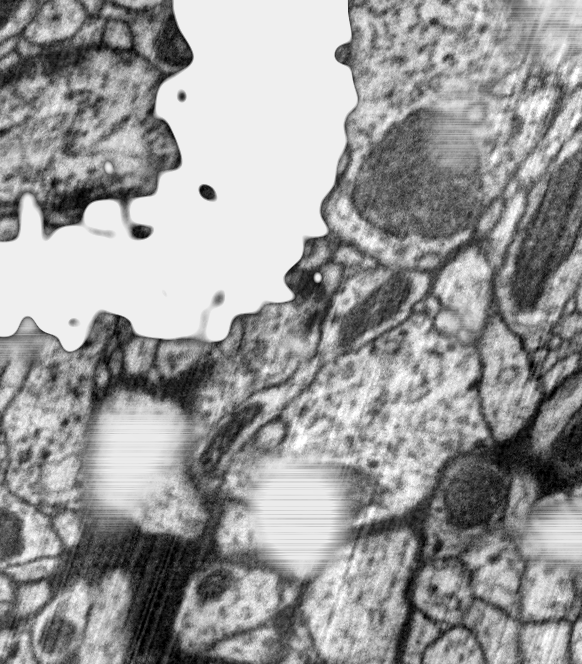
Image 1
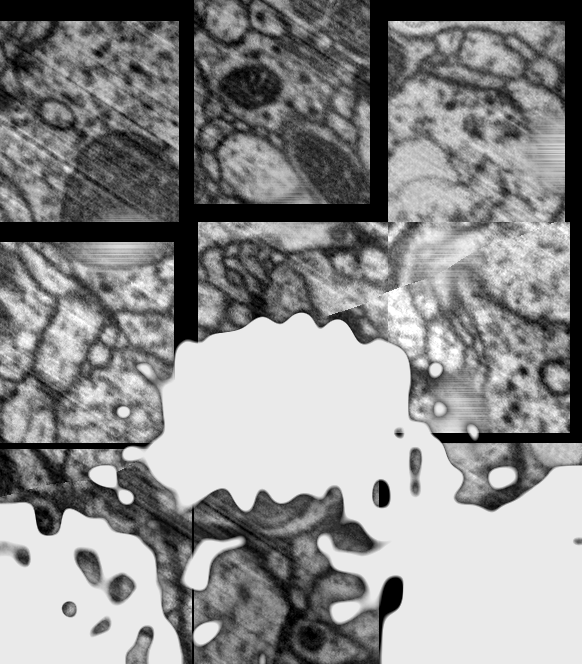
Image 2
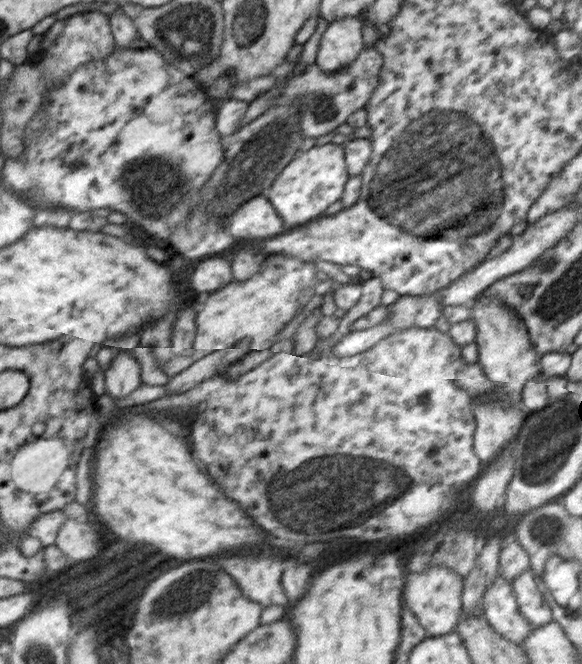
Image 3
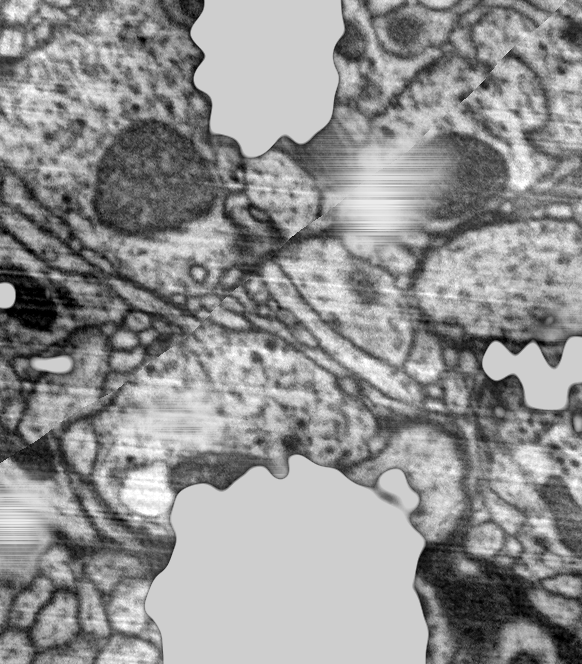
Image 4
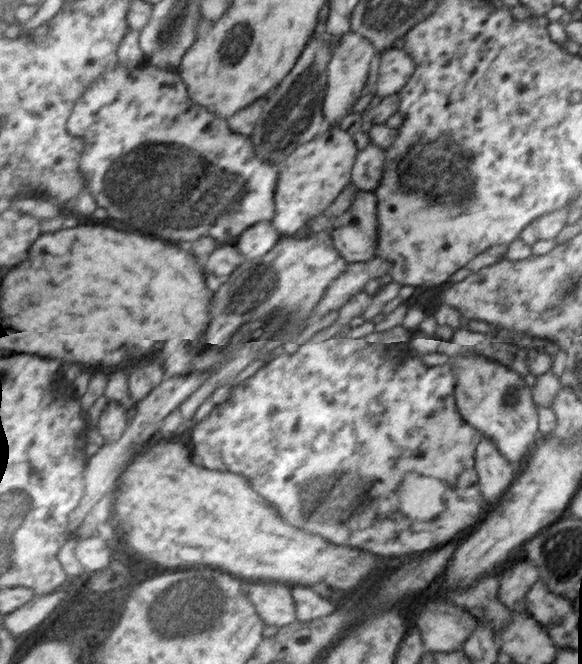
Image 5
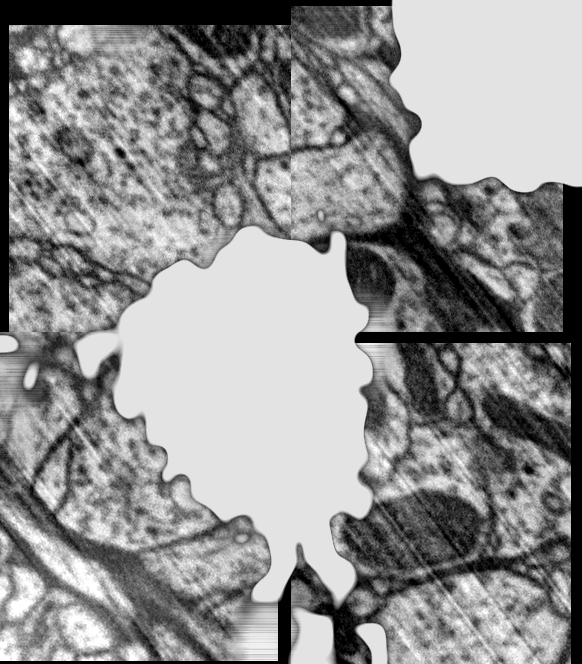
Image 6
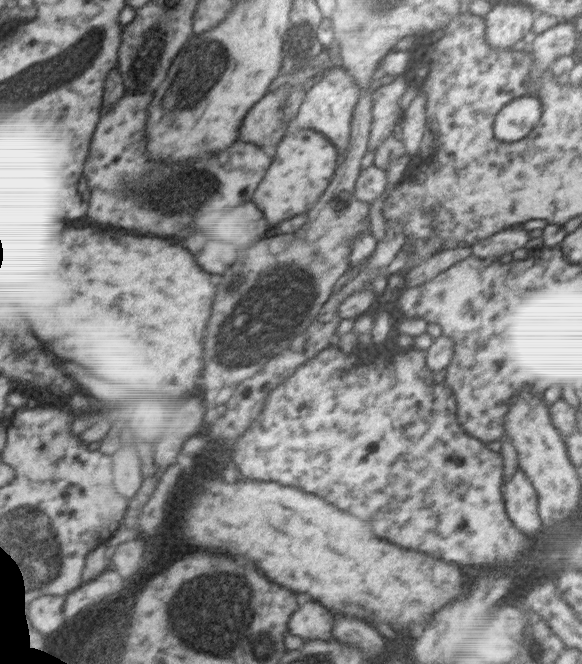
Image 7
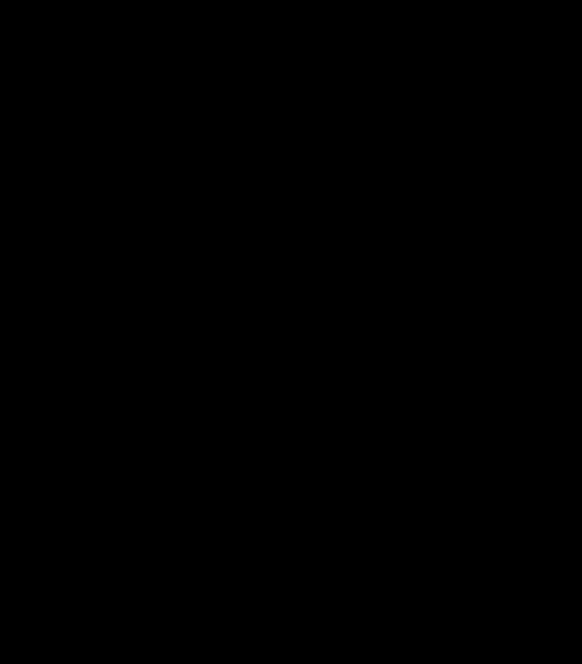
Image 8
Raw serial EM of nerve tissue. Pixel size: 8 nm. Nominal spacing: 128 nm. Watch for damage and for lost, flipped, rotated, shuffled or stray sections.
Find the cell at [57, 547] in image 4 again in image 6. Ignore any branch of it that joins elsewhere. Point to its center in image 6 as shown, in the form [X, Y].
[31, 587]

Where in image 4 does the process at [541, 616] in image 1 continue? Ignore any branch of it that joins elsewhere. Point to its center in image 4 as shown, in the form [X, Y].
[28, 605]

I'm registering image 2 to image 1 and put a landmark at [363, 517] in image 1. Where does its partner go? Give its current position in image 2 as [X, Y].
[227, 509]

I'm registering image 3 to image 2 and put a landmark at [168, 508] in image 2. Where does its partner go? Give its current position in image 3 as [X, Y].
[408, 506]

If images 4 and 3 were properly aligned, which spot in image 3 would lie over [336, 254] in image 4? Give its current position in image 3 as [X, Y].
[275, 266]

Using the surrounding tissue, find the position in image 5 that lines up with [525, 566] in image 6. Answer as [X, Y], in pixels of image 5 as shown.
[64, 223]

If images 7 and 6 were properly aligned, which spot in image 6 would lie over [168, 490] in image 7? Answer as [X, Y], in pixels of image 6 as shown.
[394, 164]

